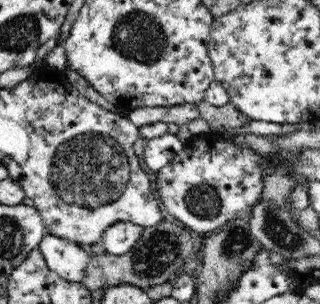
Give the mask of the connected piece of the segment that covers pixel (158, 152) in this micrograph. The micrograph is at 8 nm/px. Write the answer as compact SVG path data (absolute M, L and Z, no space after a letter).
M169 133L148 140L147 146L144 147L144 163L157 173L161 168L170 164L184 146L185 144L179 140L177 135Z

